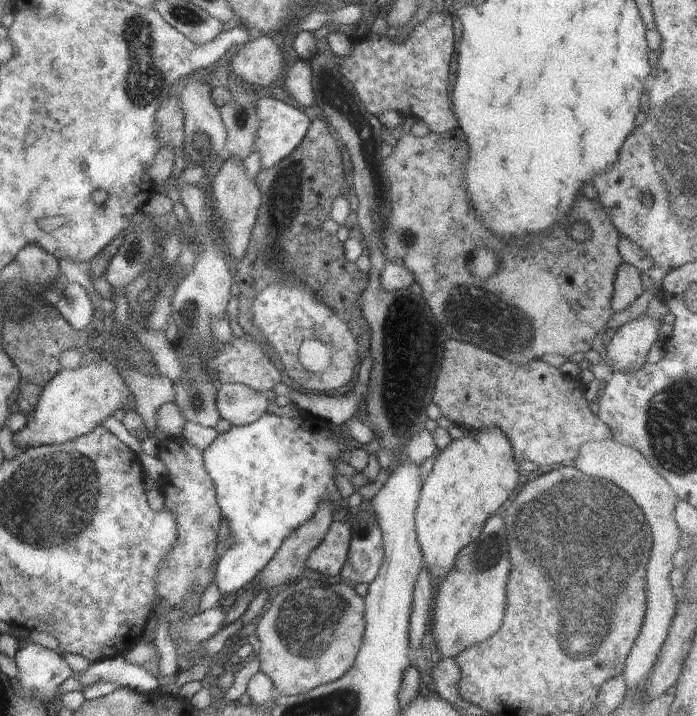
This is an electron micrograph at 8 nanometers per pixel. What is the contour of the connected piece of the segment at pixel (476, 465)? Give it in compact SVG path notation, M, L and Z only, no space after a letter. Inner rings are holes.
M484 427L478 431L469 430L460 439L454 439L435 457L433 469L423 480L421 493L417 500L415 531L423 554L423 566L431 572L434 579L440 580L455 569L457 554L461 548L480 536L486 520L498 513L500 506L510 498L510 494L514 492L518 484L520 468L513 455L513 444L505 432L498 427Z

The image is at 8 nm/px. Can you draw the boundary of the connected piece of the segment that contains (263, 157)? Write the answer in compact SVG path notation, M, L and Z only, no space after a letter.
M271 95L261 96L255 102L255 112L258 117L258 126L253 140L252 152L260 154L260 168L269 169L285 159L306 136L310 120L298 107L290 102L282 102Z

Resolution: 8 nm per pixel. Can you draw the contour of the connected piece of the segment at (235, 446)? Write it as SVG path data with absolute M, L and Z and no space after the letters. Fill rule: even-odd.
M264 412L263 415L256 420L256 422L253 422L252 424L249 425L240 425L238 427L231 427L229 431L226 431L223 434L219 434L215 439L212 444L206 450L203 450L203 461L204 461L204 466L206 469L206 473L209 474L209 477L212 479L212 482L214 483L214 488L215 488L215 495L216 495L216 500L218 503L218 508L221 510L222 516L226 522L228 522L228 528L229 528L229 534L231 535L231 542L229 544L229 547L226 548L224 552L219 556L219 559L217 560L217 565L216 567L216 574L215 574L215 583L216 586L218 586L219 591L221 594L224 595L229 595L232 593L238 594L240 590L244 589L249 582L266 566L271 561L271 558L275 555L275 552L281 547L281 544L283 543L283 540L288 538L289 534L293 531L296 530L299 526L302 526L307 520L310 520L310 517L315 513L315 510L319 507L320 503L324 503L325 501L329 501L336 509L342 510L342 495L340 494L340 491L338 491L338 488L336 487L336 483L334 482L334 477L338 474L336 472L336 469L334 467L334 461L335 460L340 460L340 452L346 450L346 448L343 447L343 442L336 438L331 432L332 432L332 426L324 425L320 419L316 419L316 421L319 421L319 427L306 427L304 424L304 421L299 418L299 416L296 417L282 417L278 416L275 413L268 413Z

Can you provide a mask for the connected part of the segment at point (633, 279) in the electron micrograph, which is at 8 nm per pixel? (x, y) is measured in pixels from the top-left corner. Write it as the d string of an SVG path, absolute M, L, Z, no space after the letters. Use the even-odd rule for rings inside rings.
M622 261L620 263L617 268L613 297L611 298L614 312L623 312L642 294L643 288L640 273L637 268L630 266L627 262Z

